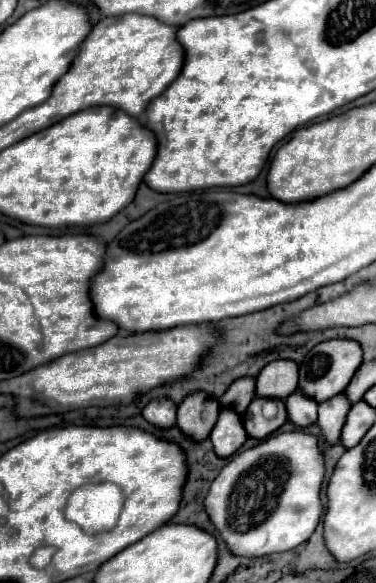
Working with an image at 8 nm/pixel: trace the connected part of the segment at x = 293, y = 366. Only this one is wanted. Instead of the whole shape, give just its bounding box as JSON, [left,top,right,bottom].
[255,360,299,398]

